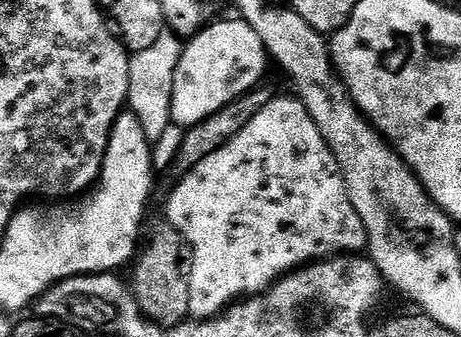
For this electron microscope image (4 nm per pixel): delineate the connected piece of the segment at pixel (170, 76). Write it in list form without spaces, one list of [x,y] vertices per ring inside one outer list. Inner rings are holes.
[[[164,30],[151,48],[130,57],[127,107],[137,118],[146,141],[151,144],[156,144],[167,128],[171,127],[171,84],[175,80],[175,70],[183,49],[181,39]]]

